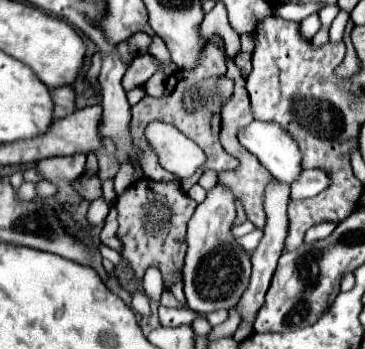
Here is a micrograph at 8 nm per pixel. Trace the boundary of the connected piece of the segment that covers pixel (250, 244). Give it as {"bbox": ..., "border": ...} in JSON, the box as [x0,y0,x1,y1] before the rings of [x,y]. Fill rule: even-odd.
{"bbox":[238,229,262,253],"border":[[[254,229],[252,233],[248,233],[248,235],[244,235],[244,237],[240,237],[238,239],[238,243],[242,245],[242,249],[246,249],[246,253],[252,253],[254,249],[256,249],[256,245],[258,245],[258,241],[262,239],[262,231],[260,229]]]}

